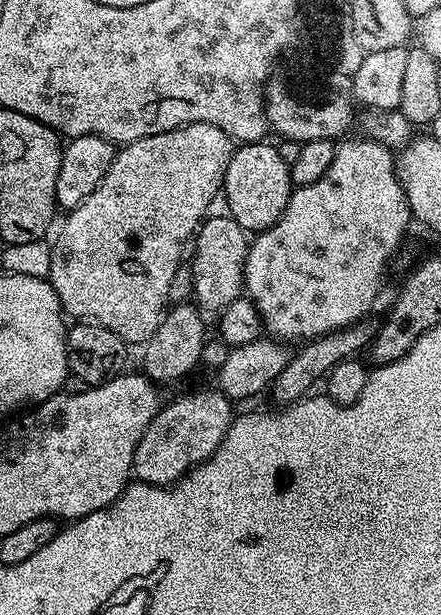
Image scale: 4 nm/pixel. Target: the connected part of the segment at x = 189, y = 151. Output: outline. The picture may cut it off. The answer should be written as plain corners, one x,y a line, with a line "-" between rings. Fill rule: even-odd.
192,123
186,127
176,127
175,129
164,131
158,135
143,137
133,143
124,144
124,146
114,154
111,169
107,169
103,181
99,181
97,188
95,188
78,207
72,208
72,210
66,214
69,216
66,217
65,224
62,225
61,232
57,235
57,240
52,240
53,256
51,257
48,280
59,297
62,312
69,317
74,315
72,317
74,320
98,323
100,327
111,329
111,333
115,333
121,339
125,340
126,344
145,344
155,333
155,329
159,329
159,325
167,310
171,281
175,277
178,267
182,266
183,259
181,259
181,250
184,249
185,242
192,237
193,230
200,225
201,214
212,205
213,198
215,198
216,195
218,198
218,196
222,194
225,185
227,165
231,161
234,150
234,140
230,139
227,133
223,133
223,129
219,129
215,125
207,125
206,123

